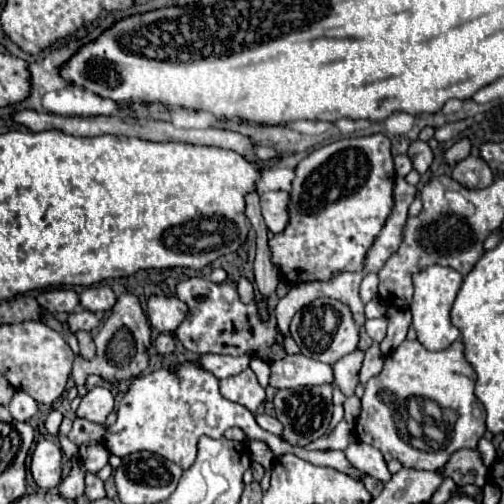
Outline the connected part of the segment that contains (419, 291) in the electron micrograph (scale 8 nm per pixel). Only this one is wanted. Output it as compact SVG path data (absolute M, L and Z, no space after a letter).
M432 265L422 273L414 275L414 301L410 305L412 327L418 333L418 341L430 351L442 351L450 347L456 339L460 339L460 331L450 321L450 311L458 295L458 289L462 287L462 281L464 275L460 275L456 269L442 265Z

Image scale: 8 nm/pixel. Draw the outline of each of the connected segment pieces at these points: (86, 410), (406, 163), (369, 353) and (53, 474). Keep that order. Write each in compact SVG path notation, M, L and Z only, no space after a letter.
M94 387L88 391L86 397L82 397L82 403L76 411L78 417L88 419L92 423L104 423L106 417L114 409L114 397L108 387Z
M396 155L394 157L394 167L396 167L398 177L406 177L412 171L412 161L410 161L408 155Z
M372 345L366 349L366 357L360 369L360 383L366 383L370 377L376 377L384 367L384 355L378 345Z
M40 439L34 449L30 471L34 469L34 481L42 489L52 489L62 481L62 451L56 443Z

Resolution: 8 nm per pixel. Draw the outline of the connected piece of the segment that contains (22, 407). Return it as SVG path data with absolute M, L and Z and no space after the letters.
M16 391L10 401L10 413L16 421L28 421L30 417L34 417L38 413L38 403L30 395Z

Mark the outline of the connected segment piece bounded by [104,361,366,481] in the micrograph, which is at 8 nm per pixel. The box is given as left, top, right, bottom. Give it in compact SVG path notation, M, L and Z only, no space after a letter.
M182 361L174 367L174 371L170 367L160 367L148 375L136 377L128 393L118 403L118 421L106 431L104 445L110 453L118 457L126 457L136 451L152 451L174 461L186 471L196 459L198 439L202 435L222 437L224 431L230 427L240 427L248 439L266 441L276 457L292 451L304 461L310 461L312 465L338 469L358 481L366 477L362 471L352 467L352 463L344 457L342 451L306 451L300 447L290 449L286 441L260 429L254 421L254 415L246 407L232 403L220 395L220 381L210 371L202 369L196 361Z

